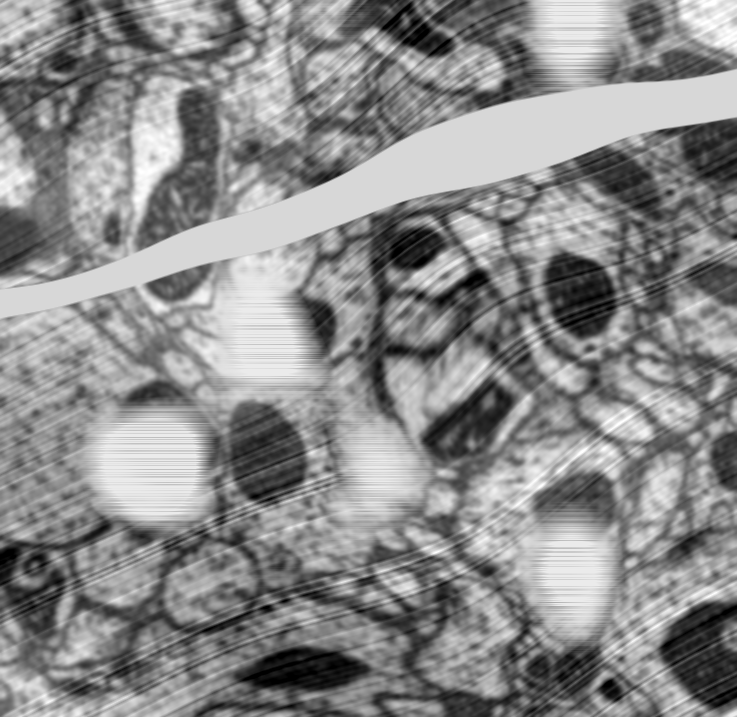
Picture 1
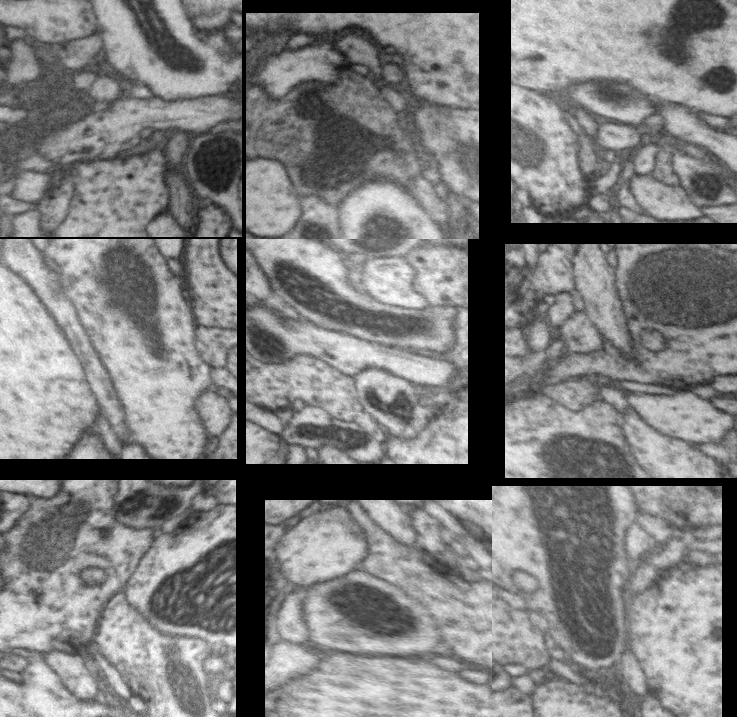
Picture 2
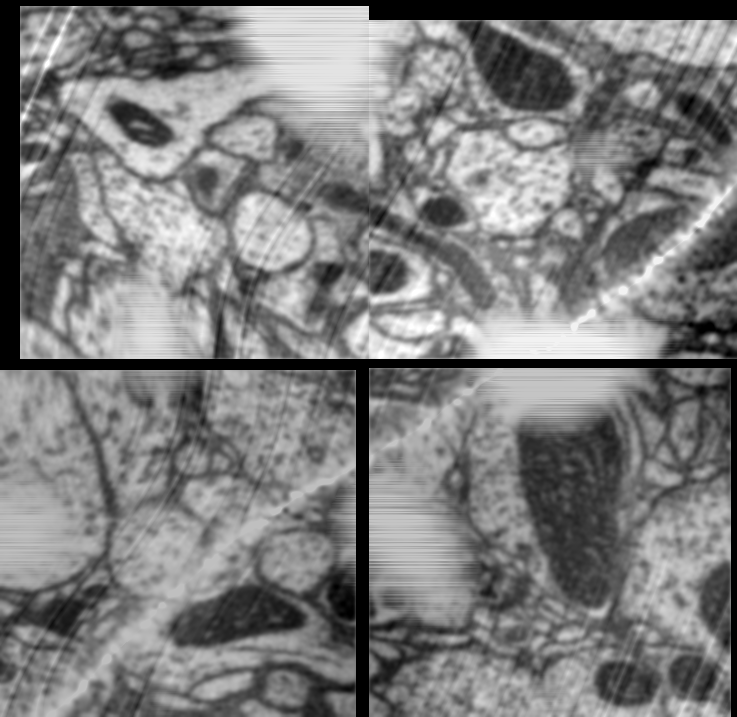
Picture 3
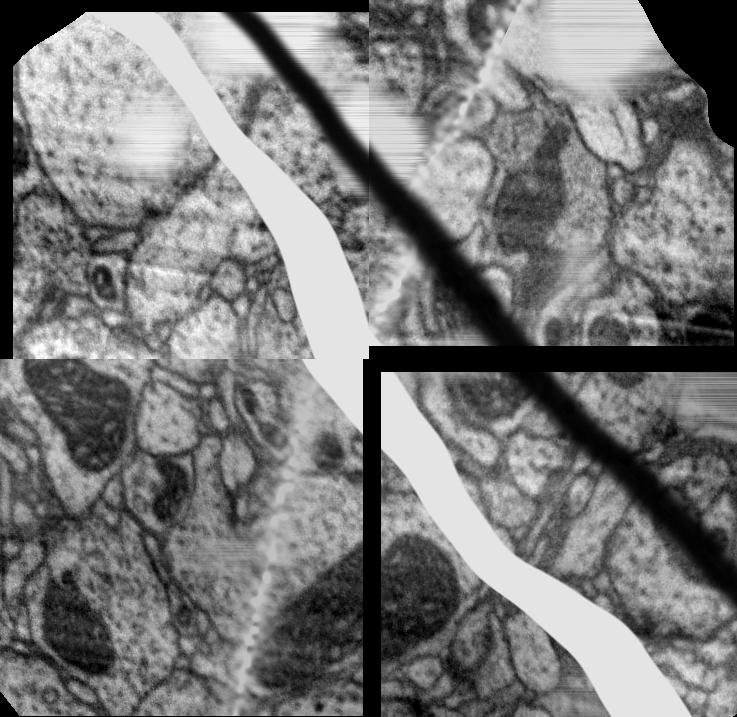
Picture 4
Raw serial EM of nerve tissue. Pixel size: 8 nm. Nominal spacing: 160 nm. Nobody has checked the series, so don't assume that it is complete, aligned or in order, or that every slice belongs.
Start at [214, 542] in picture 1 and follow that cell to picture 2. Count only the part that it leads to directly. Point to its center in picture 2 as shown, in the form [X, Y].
[323, 546]

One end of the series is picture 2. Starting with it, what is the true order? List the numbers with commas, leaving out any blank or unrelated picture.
2, 4, 3, 1

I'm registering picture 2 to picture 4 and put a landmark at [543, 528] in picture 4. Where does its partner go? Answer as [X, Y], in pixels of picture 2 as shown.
[598, 384]

